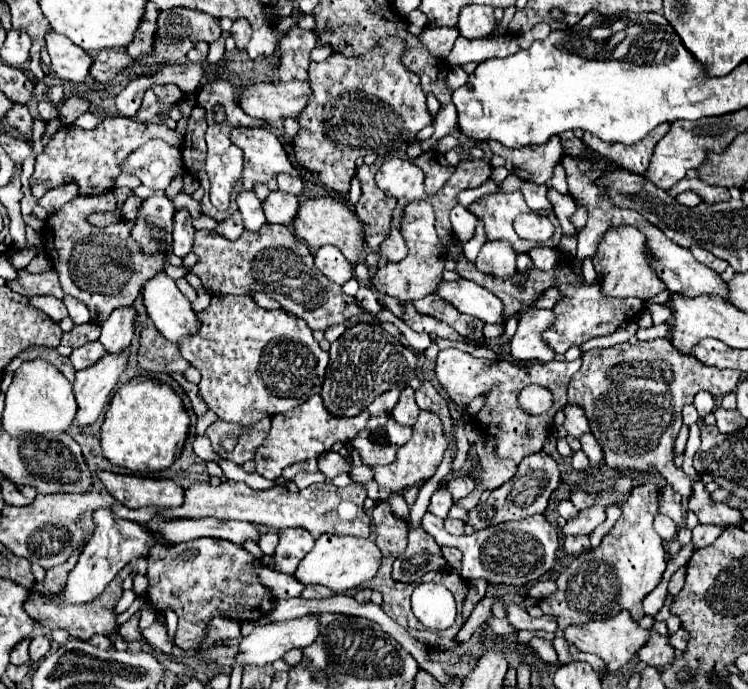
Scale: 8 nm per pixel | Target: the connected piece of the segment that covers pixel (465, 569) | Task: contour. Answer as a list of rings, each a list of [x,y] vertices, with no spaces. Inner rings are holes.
[[[426,512],[422,520],[422,528],[430,532],[430,536],[434,536],[434,540],[440,546],[456,546],[462,550],[464,562],[462,562],[460,576],[464,576],[464,580],[484,578],[488,582],[524,586],[524,584],[536,582],[540,576],[550,572],[560,558],[558,530],[542,514],[528,516],[516,522],[502,522],[498,526],[490,526],[480,532],[474,532],[472,536],[446,534],[442,522],[444,522],[442,518],[434,516],[432,512]]]

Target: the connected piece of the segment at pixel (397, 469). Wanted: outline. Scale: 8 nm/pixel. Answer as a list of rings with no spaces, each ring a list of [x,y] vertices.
[[[422,410],[420,416],[418,416],[418,422],[414,424],[414,436],[412,436],[412,440],[406,442],[406,444],[400,448],[396,460],[394,460],[392,464],[376,466],[376,468],[374,468],[374,472],[376,472],[374,480],[376,480],[378,486],[380,486],[380,500],[386,500],[386,498],[388,498],[390,494],[394,494],[394,492],[400,492],[400,490],[404,490],[404,488],[416,486],[416,484],[422,482],[422,480],[432,478],[434,472],[436,472],[436,468],[440,466],[440,462],[442,462],[442,458],[444,458],[446,448],[448,448],[448,442],[446,442],[446,438],[444,438],[444,430],[442,430],[440,418],[438,418],[436,414],[432,414],[432,412]]]

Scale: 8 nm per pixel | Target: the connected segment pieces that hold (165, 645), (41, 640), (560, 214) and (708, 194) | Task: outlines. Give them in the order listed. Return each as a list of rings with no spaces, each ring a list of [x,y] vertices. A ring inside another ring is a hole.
[[[162,612],[156,614],[156,622],[150,626],[150,630],[144,630],[144,638],[148,640],[148,644],[164,654],[170,654],[174,644],[168,640],[168,630],[166,630],[166,622],[160,622],[160,618],[164,618]]]
[[[36,636],[36,638],[32,638],[32,644],[30,644],[32,662],[42,660],[48,652],[50,652],[50,640],[48,640],[46,636]]]
[[[548,188],[548,200],[554,206],[554,214],[556,214],[560,226],[562,226],[562,232],[568,234],[568,236],[576,234],[576,228],[570,222],[570,216],[576,212],[576,202],[572,200],[572,196],[570,194],[560,194],[558,190]]]
[[[684,178],[684,180],[680,180],[676,186],[672,186],[672,188],[670,188],[670,196],[676,196],[678,192],[686,192],[686,190],[696,192],[696,194],[702,198],[704,204],[720,204],[720,202],[730,200],[728,188],[710,186],[710,184],[706,184],[704,180],[690,180],[690,178]]]

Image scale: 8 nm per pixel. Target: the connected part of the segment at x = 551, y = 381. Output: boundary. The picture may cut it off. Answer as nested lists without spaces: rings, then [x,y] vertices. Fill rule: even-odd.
[[[452,348],[452,350],[440,350],[438,360],[436,360],[436,378],[440,380],[442,388],[450,394],[450,398],[454,398],[454,402],[460,408],[468,408],[474,398],[484,396],[484,408],[474,418],[480,436],[496,442],[494,454],[498,458],[510,458],[516,464],[520,464],[522,458],[542,450],[546,438],[550,436],[550,432],[554,428],[556,412],[560,412],[566,404],[568,382],[574,376],[574,372],[580,368],[580,364],[582,364],[580,358],[574,362],[556,358],[556,360],[544,362],[544,364],[540,364],[540,362],[516,364],[516,362],[508,362],[508,360],[492,362],[492,360],[476,358],[468,352]],[[528,384],[540,384],[540,386],[546,386],[552,390],[552,394],[554,394],[552,410],[548,410],[540,416],[530,416],[518,408],[516,396]]]

